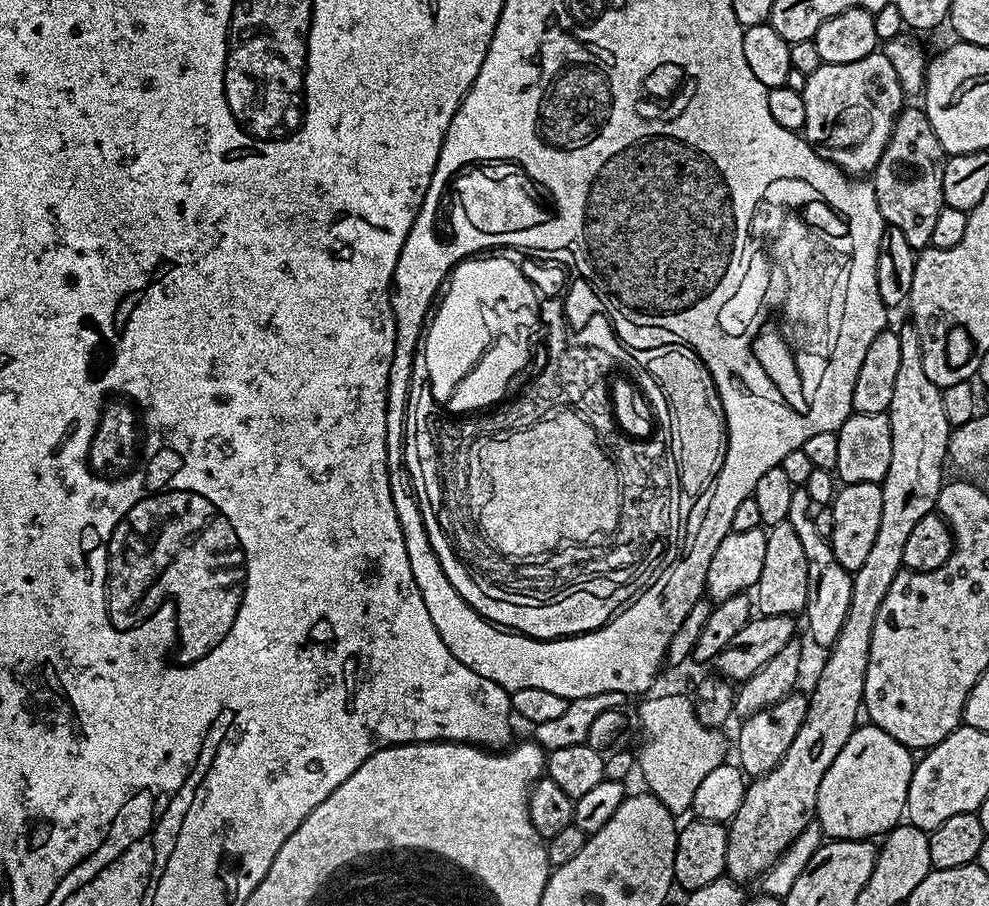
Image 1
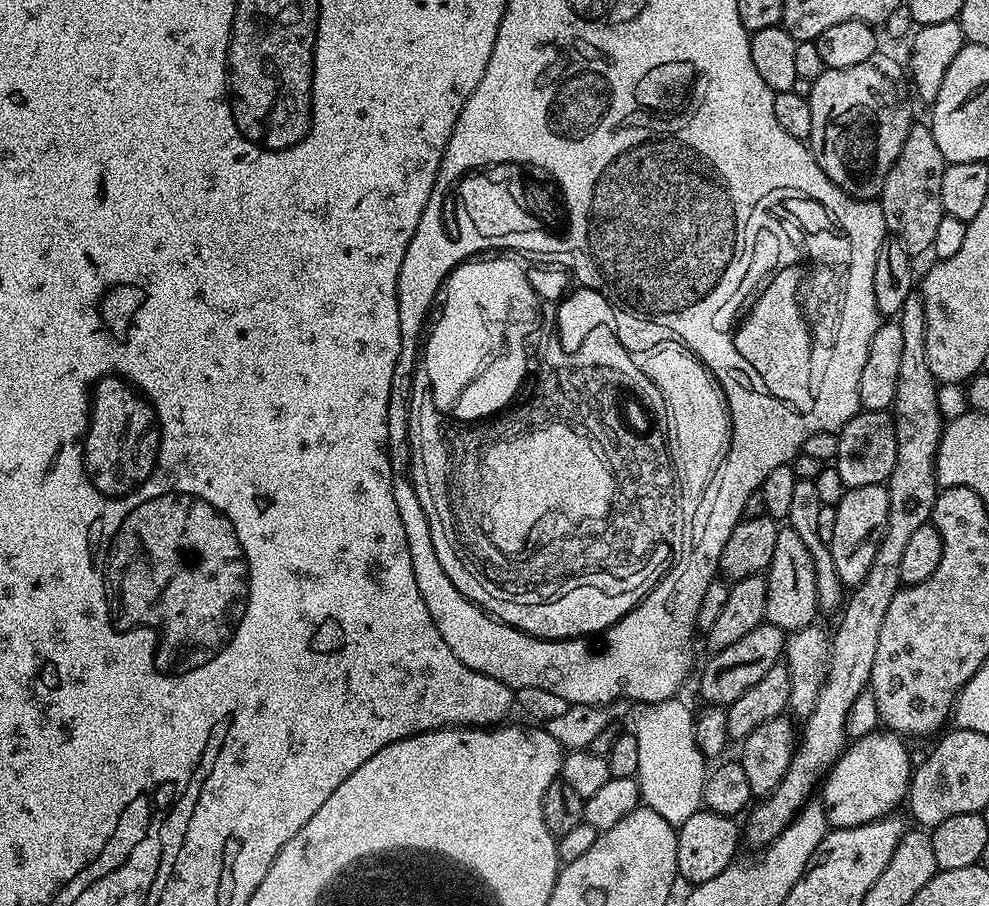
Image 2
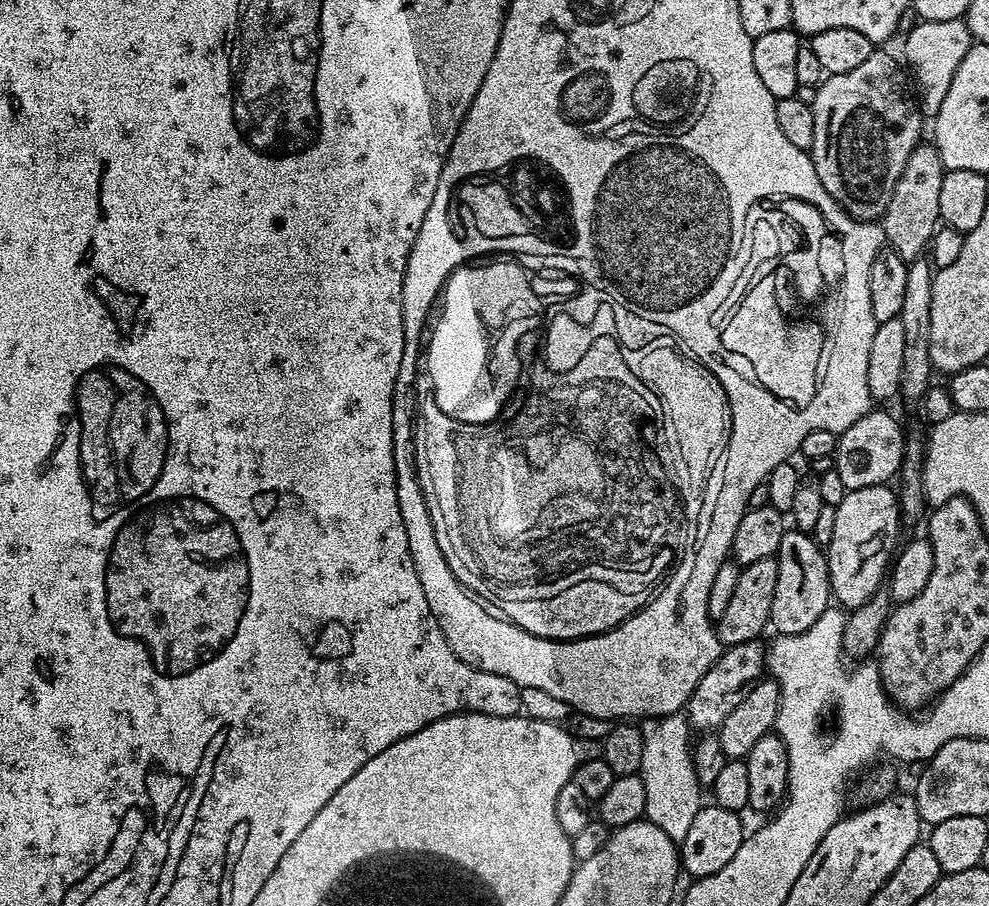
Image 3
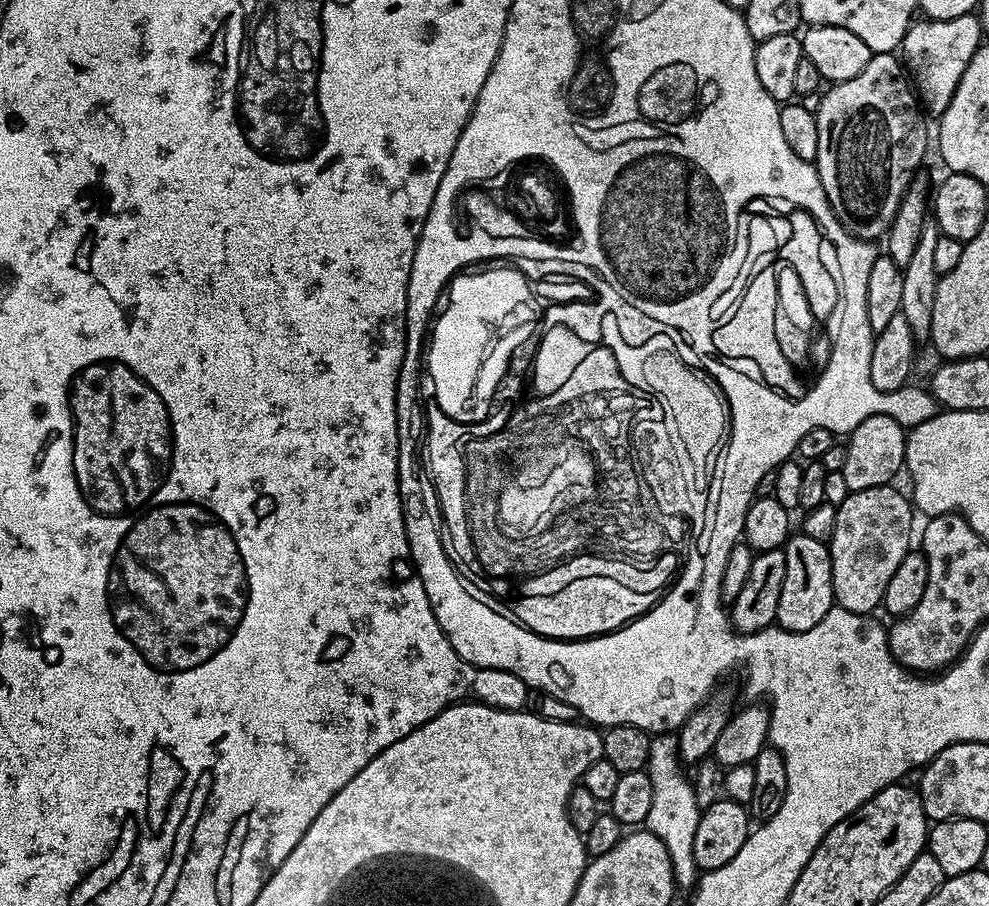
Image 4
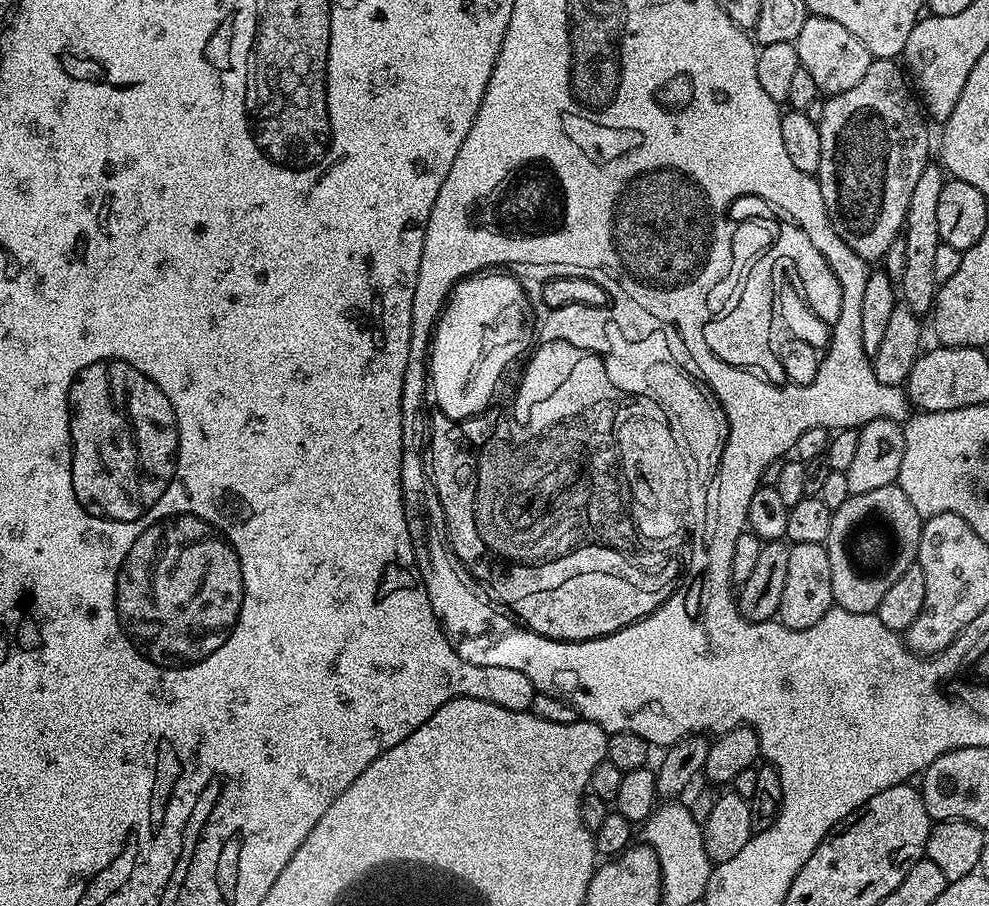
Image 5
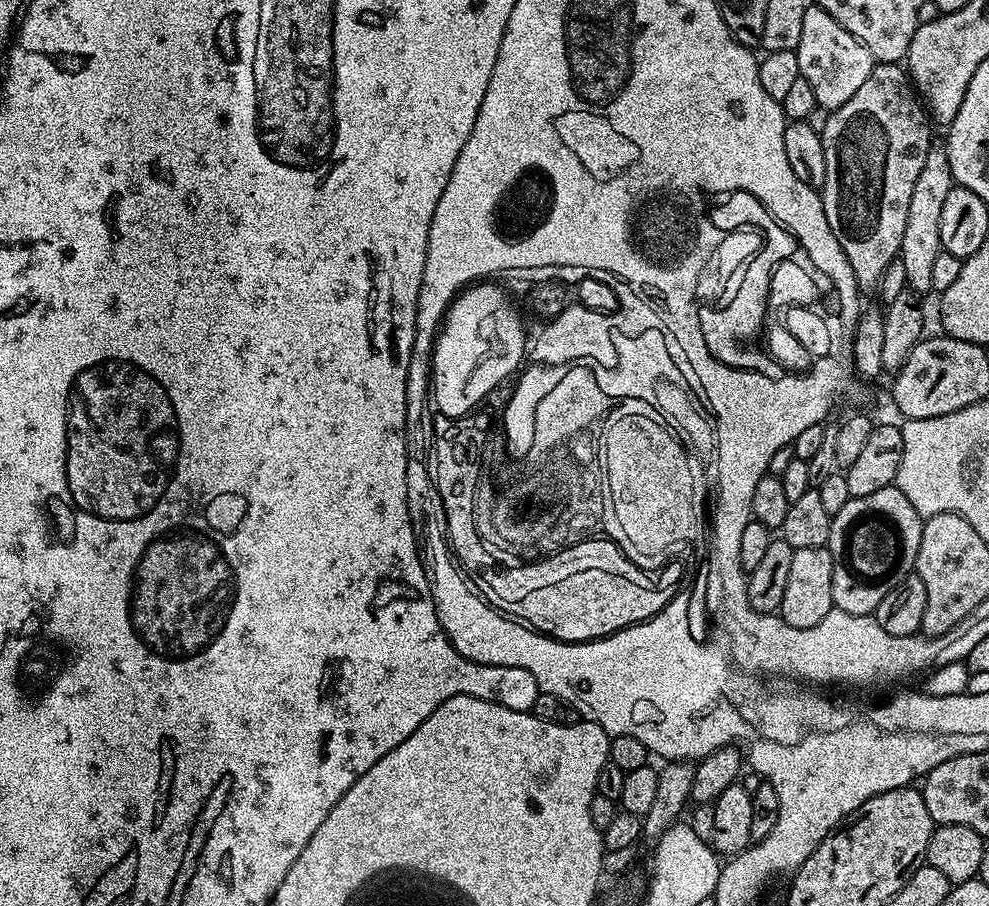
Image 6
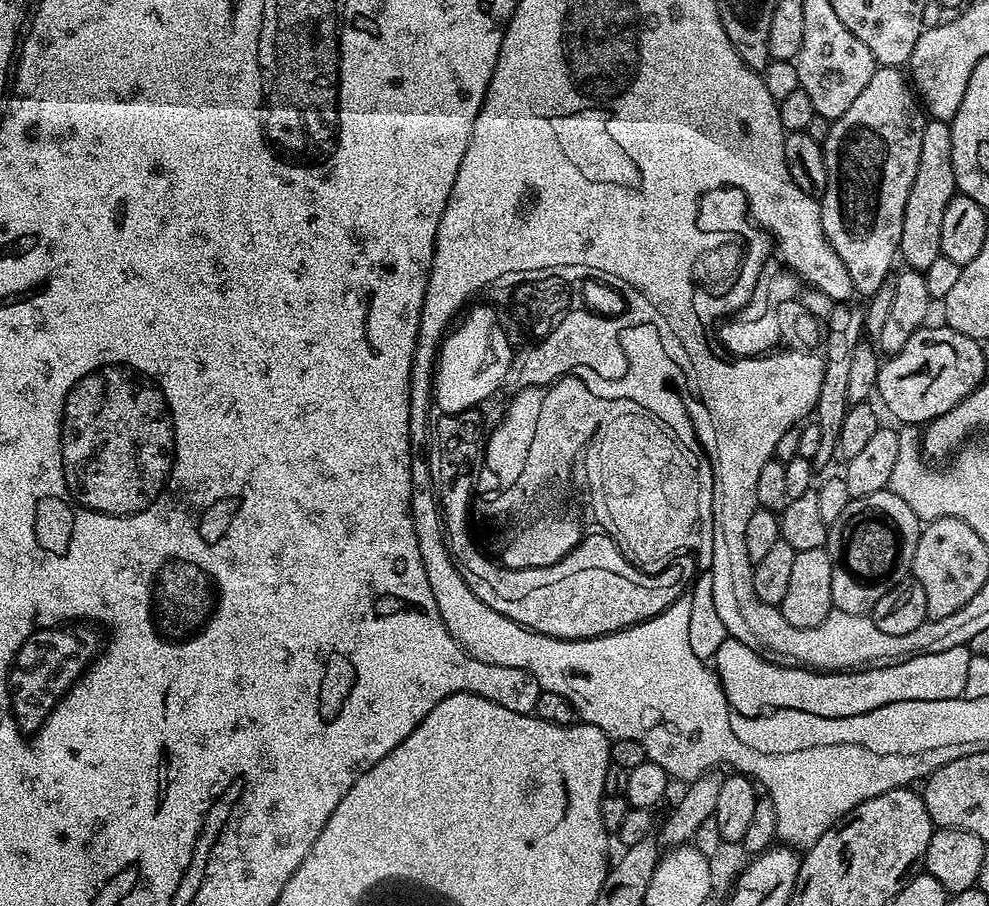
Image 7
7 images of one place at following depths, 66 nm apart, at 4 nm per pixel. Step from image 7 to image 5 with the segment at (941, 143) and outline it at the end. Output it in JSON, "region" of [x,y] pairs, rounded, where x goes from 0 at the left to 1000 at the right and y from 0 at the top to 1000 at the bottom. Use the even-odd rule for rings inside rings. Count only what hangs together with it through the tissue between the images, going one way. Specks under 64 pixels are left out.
{"region":[[[949,180],[937,181],[932,188],[932,196],[928,196],[924,205],[924,214],[920,214],[920,227],[914,242],[912,268],[916,280],[916,302],[908,311],[908,322],[913,334],[931,351],[937,350],[937,344],[939,348],[946,334],[948,315],[944,307],[944,285],[950,270],[948,223],[952,219],[956,198],[956,187]]]}

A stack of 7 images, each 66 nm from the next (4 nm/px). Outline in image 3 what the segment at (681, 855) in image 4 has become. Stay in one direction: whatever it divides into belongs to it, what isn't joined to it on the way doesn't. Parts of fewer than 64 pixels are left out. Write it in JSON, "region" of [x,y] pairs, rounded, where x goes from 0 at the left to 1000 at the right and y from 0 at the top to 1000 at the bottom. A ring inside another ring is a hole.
{"region":[[[688,788],[655,792],[649,799],[649,845],[645,855],[653,868],[651,901],[685,929],[694,925],[694,916],[698,916],[698,907],[710,890],[710,866],[702,854],[696,808],[698,800]]]}

